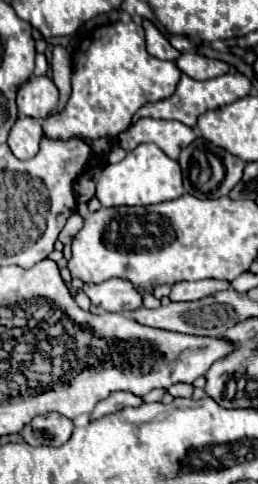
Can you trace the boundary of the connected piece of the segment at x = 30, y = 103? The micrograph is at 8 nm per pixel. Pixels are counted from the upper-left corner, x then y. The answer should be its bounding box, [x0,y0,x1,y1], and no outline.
[17,76,59,118]

